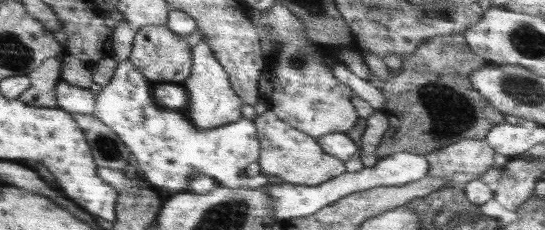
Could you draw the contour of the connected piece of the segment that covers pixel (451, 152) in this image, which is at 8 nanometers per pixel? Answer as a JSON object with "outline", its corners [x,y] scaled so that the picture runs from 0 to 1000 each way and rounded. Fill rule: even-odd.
{"outline":[[[848,604],[778,670],[789,704],[789,765],[822,774],[822,813],[855,804],[877,778],[906,704],[906,648],[892,609]]]}

